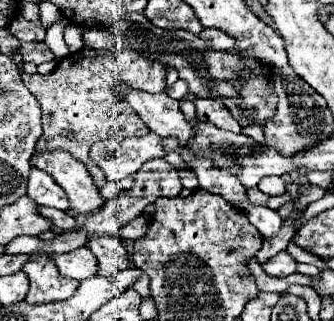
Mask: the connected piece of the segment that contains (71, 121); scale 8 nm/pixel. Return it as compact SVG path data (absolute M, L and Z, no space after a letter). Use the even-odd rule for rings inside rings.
M81 49L71 55L73 57L61 59L57 69L49 75L21 73L23 83L37 97L43 111L43 135L39 137L35 151L37 153L45 149L69 151L73 157L85 163L87 171L91 173L95 181L95 187L103 189L107 183L107 177L91 161L89 157L91 145L95 141L111 139L115 135L143 137L149 133L143 119L133 111L133 107L129 107L129 103L121 95L121 87L127 85L127 87L151 94L161 93L166 89L166 71L159 61L149 61L143 55L137 55L133 51L109 53L101 49L99 51ZM131 67L141 67L141 71L139 69L135 71Z

